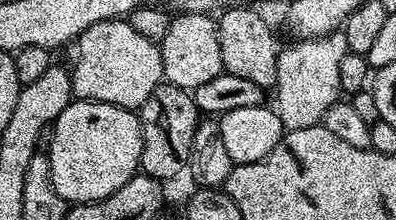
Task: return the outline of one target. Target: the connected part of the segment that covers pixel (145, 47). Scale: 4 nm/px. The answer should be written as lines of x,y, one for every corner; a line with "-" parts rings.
115,19
92,23
88,31
81,33
76,42
78,58
72,64
72,93
80,101
99,101
112,103
116,107
124,107
135,111
141,110
142,104
152,95
152,91
163,84
162,50
157,44
137,31
132,31
129,20

